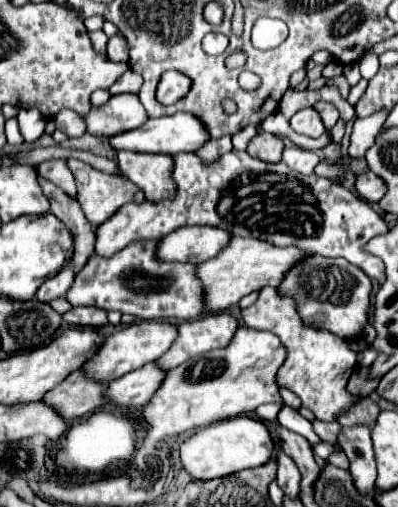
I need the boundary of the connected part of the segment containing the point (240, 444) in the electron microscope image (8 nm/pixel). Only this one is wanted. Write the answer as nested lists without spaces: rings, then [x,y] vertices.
[[[236,416],[236,418],[216,422],[212,426],[200,428],[196,434],[184,440],[180,444],[180,462],[192,480],[206,482],[206,480],[230,476],[246,468],[256,468],[260,464],[266,464],[272,456],[272,448],[274,444],[272,444],[270,432],[262,420]]]

